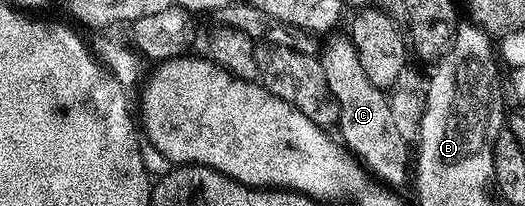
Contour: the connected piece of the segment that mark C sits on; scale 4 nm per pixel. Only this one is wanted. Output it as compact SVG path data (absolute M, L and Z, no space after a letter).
M339 33L326 36L327 44L324 47L322 44L318 60L323 67L331 95L339 102L338 134L347 150L361 160L372 176L390 181L392 184L399 183L403 179L403 174L406 171L408 174L409 171L409 143L401 137L400 130L393 121L391 100L385 94L384 88L375 87L373 81L369 81L369 76L365 74L365 69L357 57L353 41L346 34L335 34Z

